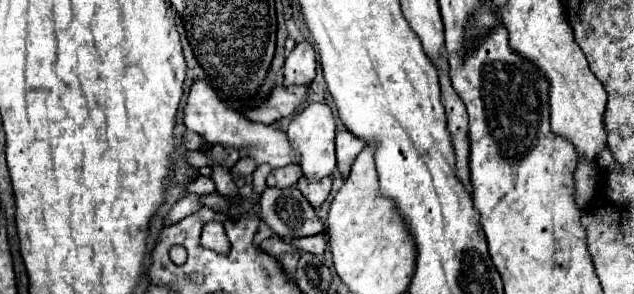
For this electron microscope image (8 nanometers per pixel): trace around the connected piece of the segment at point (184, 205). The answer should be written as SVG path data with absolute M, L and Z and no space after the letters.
M190 194L180 199L178 203L167 214L164 226L170 226L179 222L188 215L195 213L202 205L197 194Z

